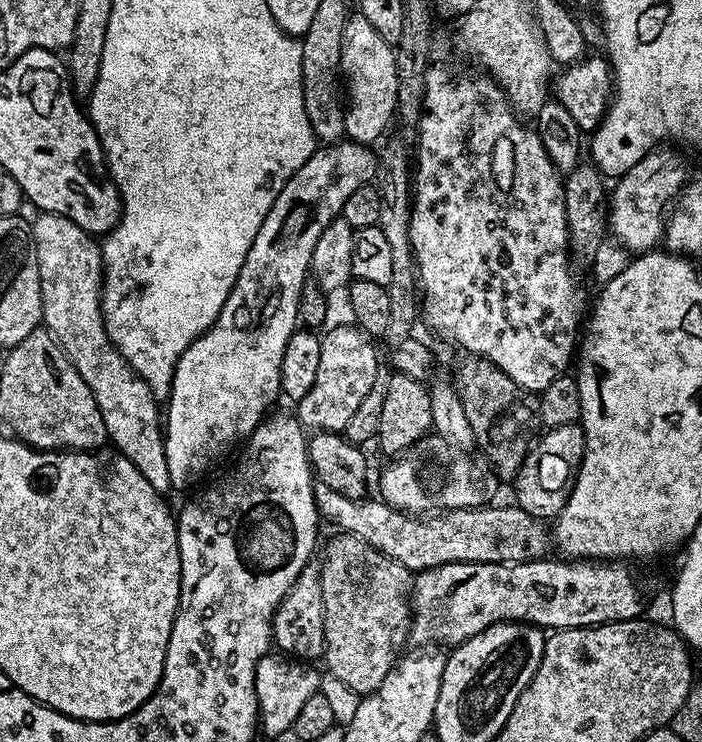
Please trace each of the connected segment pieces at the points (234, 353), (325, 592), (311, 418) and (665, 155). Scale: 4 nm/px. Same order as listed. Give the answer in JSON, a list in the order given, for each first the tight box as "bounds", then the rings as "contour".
[{"bounds":[162,139,376,489],"contour":[[[349,139],[317,147],[312,157],[286,182],[286,186],[282,186],[278,198],[274,198],[274,206],[270,206],[270,214],[266,214],[266,222],[262,222],[262,230],[258,230],[258,238],[254,238],[246,254],[246,262],[242,262],[242,270],[218,318],[180,355],[176,363],[172,389],[166,397],[166,423],[162,428],[166,466],[170,466],[173,489],[186,487],[192,476],[206,471],[215,460],[222,459],[231,450],[232,444],[247,441],[273,407],[272,399],[281,395],[282,354],[286,354],[286,342],[290,342],[292,333],[298,328],[299,296],[310,276],[314,245],[318,243],[318,238],[322,238],[322,230],[326,230],[330,222],[343,213],[346,198],[350,198],[358,186],[373,183],[376,155],[369,145],[356,144]]]},{"bounds":[319,534,414,694],"contour":[[[336,534],[336,537],[334,537],[333,540],[329,542],[328,549],[326,549],[324,552],[324,564],[321,563],[319,565],[319,570],[320,589],[322,590],[322,606],[324,607],[324,654],[322,660],[323,663],[328,663],[328,666],[326,666],[326,672],[338,678],[339,681],[344,682],[346,686],[350,688],[350,690],[356,693],[367,694],[373,692],[374,690],[378,690],[378,686],[382,686],[382,678],[386,678],[386,674],[390,674],[390,670],[393,668],[398,657],[401,655],[402,649],[400,649],[400,647],[403,646],[404,640],[406,644],[406,637],[410,632],[410,593],[412,590],[412,581],[414,579],[413,573],[409,572],[406,566],[402,566],[398,562],[394,562],[394,558],[386,558],[386,554],[382,554],[378,550],[374,550],[374,546],[370,546],[366,542],[362,542],[362,538],[358,538],[357,536],[349,536],[347,534]]]},{"bounds":[298,324,381,433],"contour":[[[340,324],[320,336],[322,354],[318,358],[314,386],[310,386],[310,391],[298,401],[298,415],[305,429],[343,433],[344,427],[351,424],[363,398],[374,386],[381,357],[376,354],[376,348],[372,345],[375,343],[368,333],[358,326],[348,324]]]},{"bounds":[610,146,684,254],"contour":[[[660,146],[645,154],[637,164],[615,181],[610,188],[610,232],[619,243],[623,244],[632,254],[648,254],[653,251],[655,244],[661,243],[666,223],[666,209],[680,195],[684,187],[684,160],[676,152],[671,152],[668,146]]]}]

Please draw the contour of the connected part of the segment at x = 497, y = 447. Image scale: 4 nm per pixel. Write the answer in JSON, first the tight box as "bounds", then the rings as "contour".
{"bounds":[454,354,542,481],"contour":[[[471,354],[461,357],[456,364],[457,381],[454,384],[460,394],[462,410],[466,410],[466,419],[470,421],[475,447],[484,451],[481,452],[483,459],[491,464],[501,481],[515,481],[528,451],[542,432],[540,397],[518,386],[514,378],[506,378],[506,374],[502,374],[494,362]]]}

